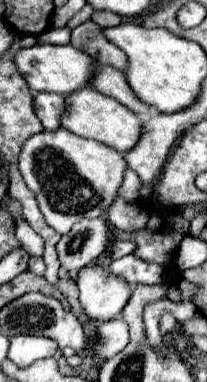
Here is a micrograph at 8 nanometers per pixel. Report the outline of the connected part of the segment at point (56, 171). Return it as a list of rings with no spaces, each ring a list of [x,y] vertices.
[[[60,127],[54,131],[44,129],[42,133],[28,137],[22,145],[18,167],[28,189],[36,195],[46,223],[60,235],[66,235],[76,221],[84,217],[100,217],[104,209],[110,207],[122,185],[126,161],[116,149],[82,139]]]

